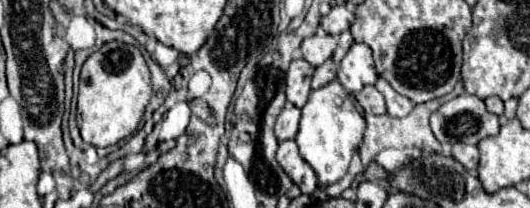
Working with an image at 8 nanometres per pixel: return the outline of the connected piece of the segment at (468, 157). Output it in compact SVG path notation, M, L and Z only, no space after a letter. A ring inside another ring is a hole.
M454 143L452 145L452 157L462 163L466 169L476 169L478 165L478 147L466 145L466 143Z

